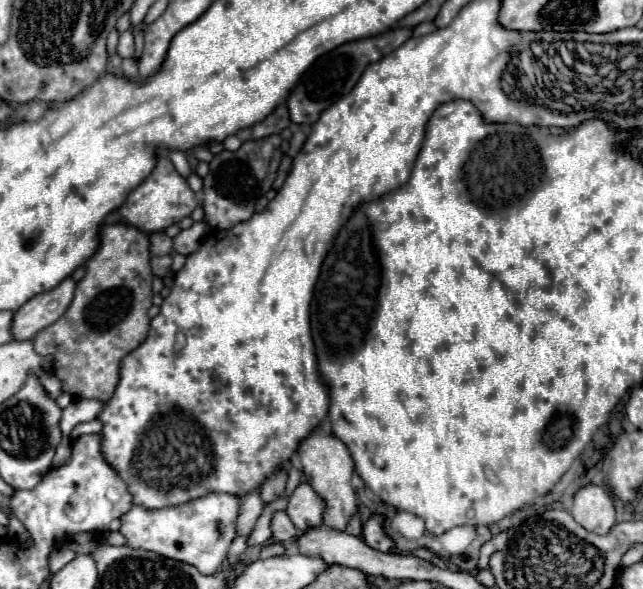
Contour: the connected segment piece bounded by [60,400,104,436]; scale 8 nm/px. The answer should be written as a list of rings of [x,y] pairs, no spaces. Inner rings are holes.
[[[74,400],[68,408],[62,410],[62,418],[60,418],[62,436],[68,436],[78,422],[94,420],[98,416],[98,412],[102,410],[102,406],[104,404],[98,400]]]

